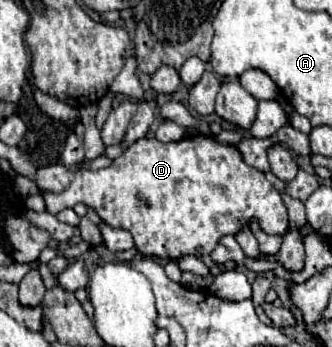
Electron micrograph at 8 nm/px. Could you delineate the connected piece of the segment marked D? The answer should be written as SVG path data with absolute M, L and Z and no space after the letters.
M202 134L186 136L170 144L164 144L156 138L140 138L132 146L128 146L128 150L120 158L116 158L110 168L80 168L74 174L72 184L62 194L44 192L44 200L48 212L52 214L65 208L73 208L75 204L82 202L112 228L130 230L140 254L172 260L186 254L210 254L222 236L236 234L242 226L248 224L250 218L256 218L266 234L284 234L288 228L286 206L280 198L280 192L266 180L266 176L248 166L234 146L220 144L212 140L212 136Z

